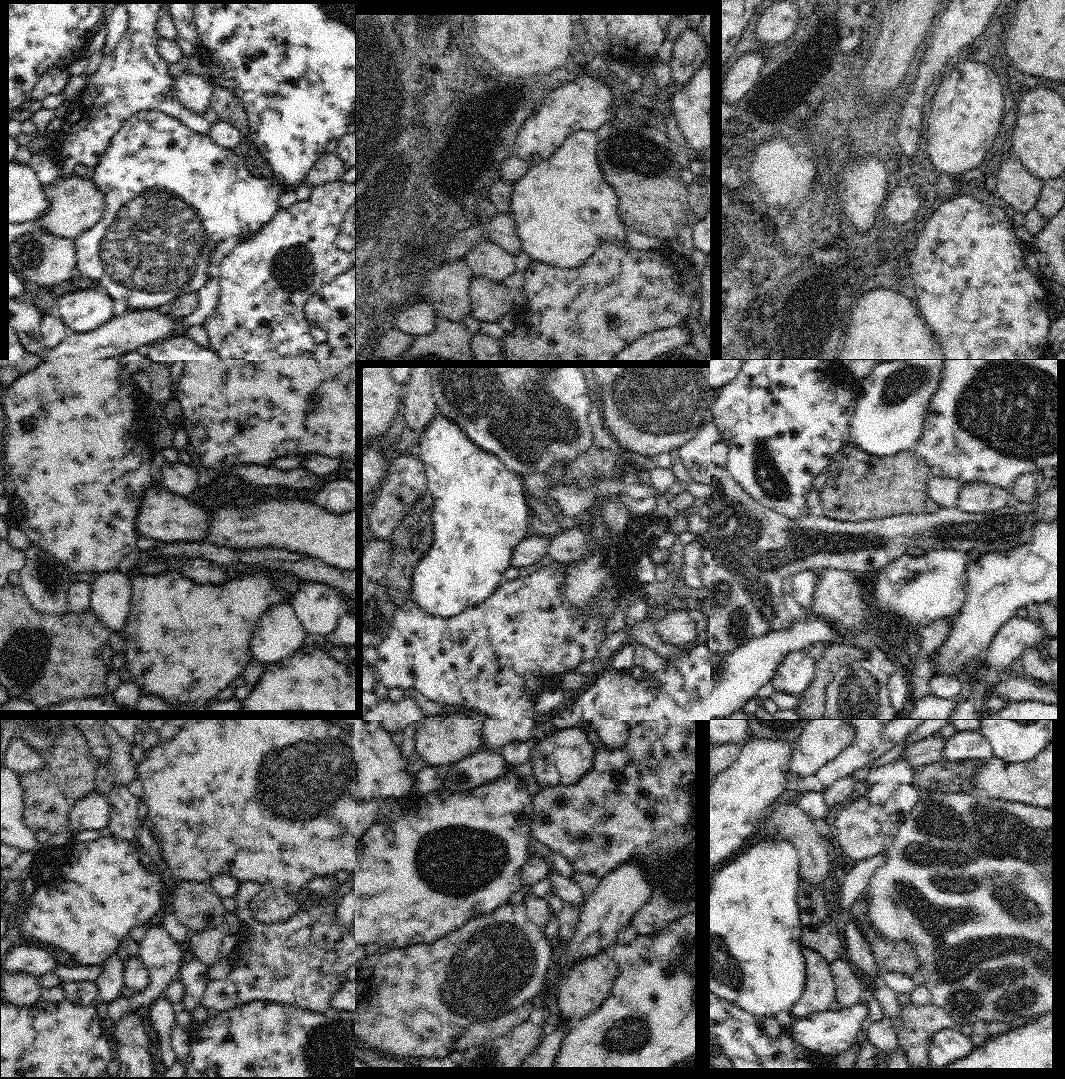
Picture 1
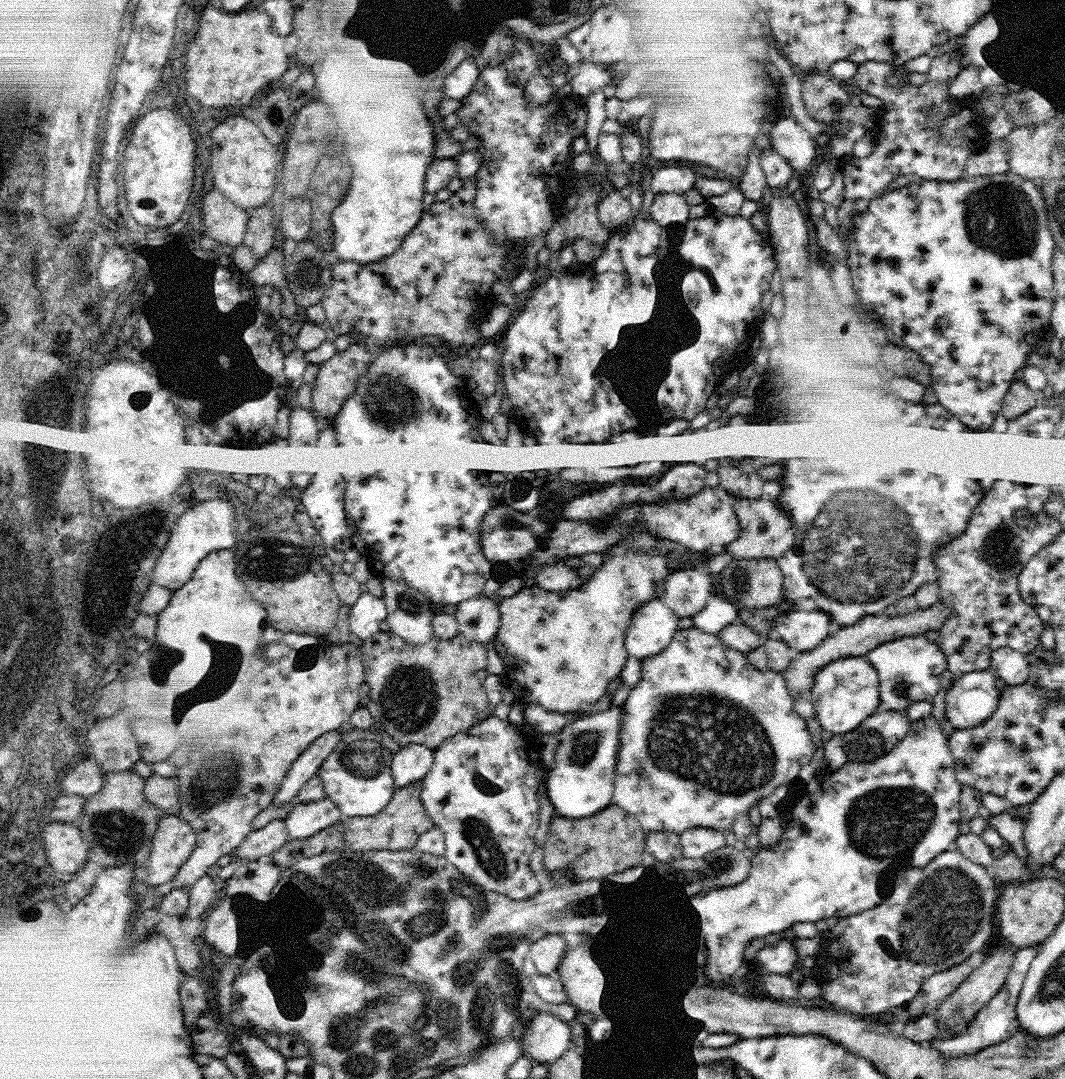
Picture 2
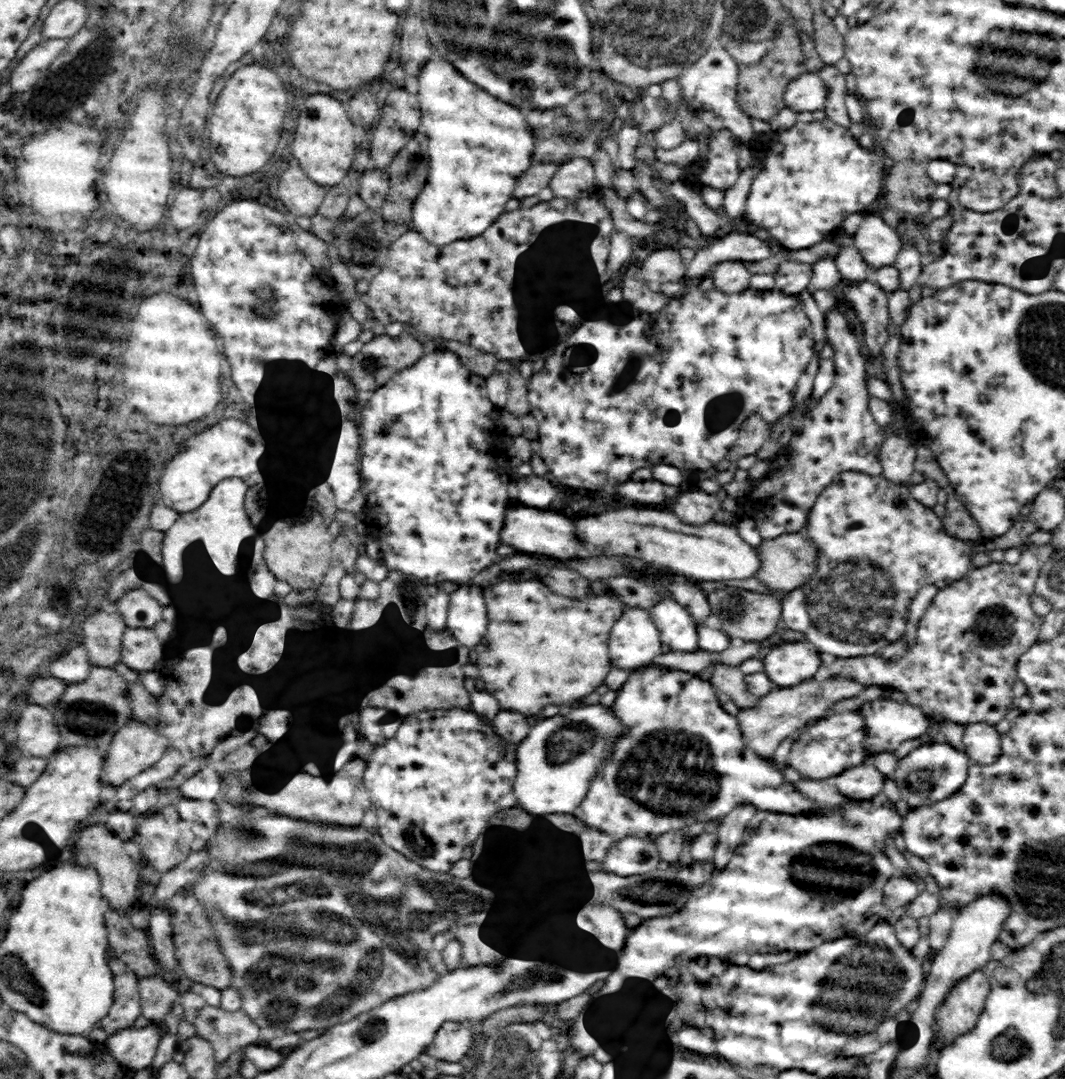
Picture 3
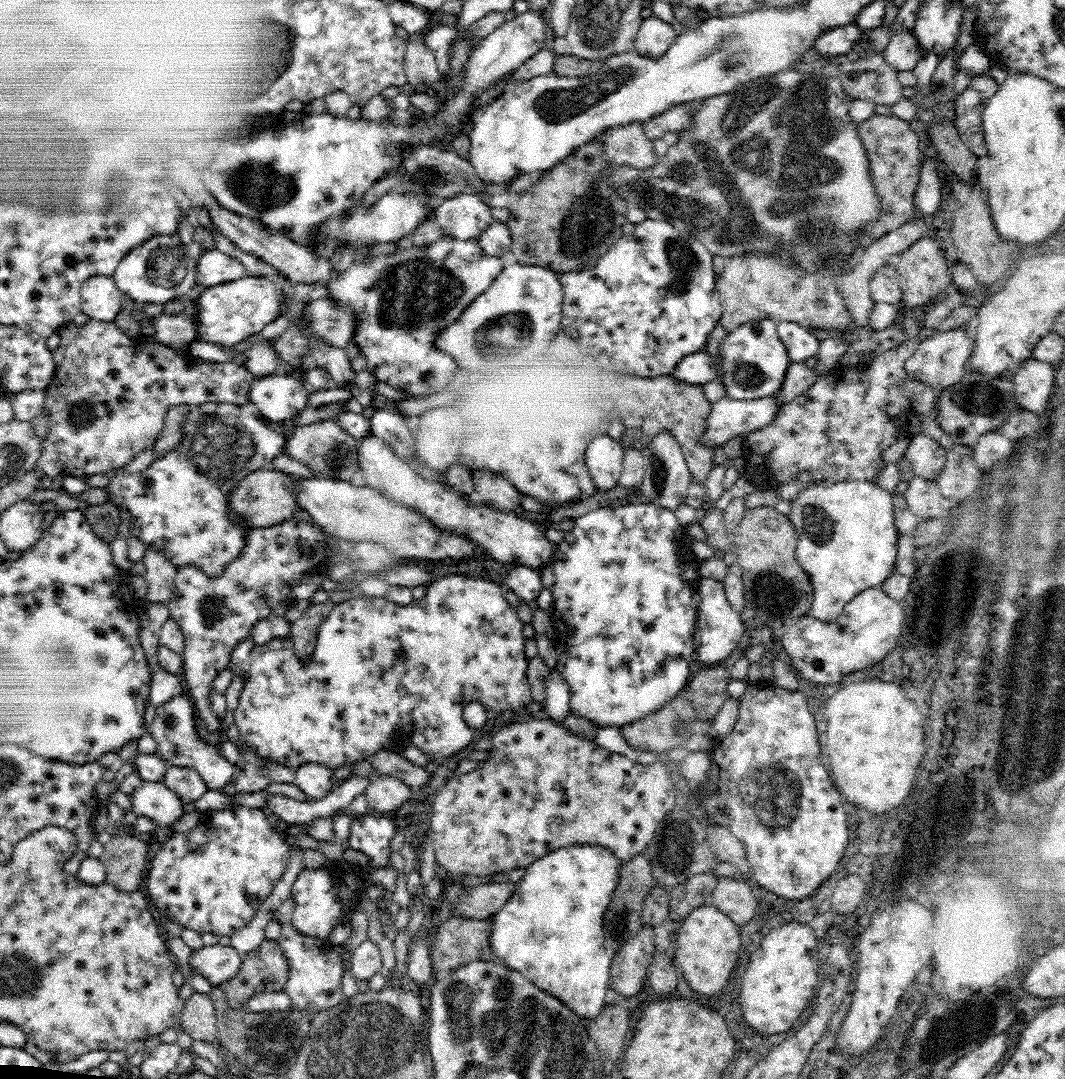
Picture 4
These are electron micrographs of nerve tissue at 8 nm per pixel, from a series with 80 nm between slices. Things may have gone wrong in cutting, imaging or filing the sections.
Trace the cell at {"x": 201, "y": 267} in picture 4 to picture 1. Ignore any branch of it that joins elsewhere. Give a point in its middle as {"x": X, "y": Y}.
{"x": 486, "y": 766}

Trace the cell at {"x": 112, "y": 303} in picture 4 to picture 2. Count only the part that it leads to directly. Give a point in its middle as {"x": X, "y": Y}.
{"x": 1011, "y": 665}

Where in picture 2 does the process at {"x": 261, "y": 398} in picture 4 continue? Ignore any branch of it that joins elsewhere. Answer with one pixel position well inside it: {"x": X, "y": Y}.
{"x": 804, "y": 630}

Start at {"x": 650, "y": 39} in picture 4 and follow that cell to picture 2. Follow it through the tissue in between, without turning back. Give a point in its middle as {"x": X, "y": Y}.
{"x": 548, "y": 1038}

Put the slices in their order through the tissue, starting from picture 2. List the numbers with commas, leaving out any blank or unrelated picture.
2, 1, 3, 4

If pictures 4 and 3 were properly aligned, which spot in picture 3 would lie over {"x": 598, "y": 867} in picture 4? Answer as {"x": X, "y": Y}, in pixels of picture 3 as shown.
{"x": 441, "y": 218}

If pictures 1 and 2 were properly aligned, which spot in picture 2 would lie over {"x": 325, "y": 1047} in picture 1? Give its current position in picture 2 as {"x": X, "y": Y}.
{"x": 981, "y": 211}

